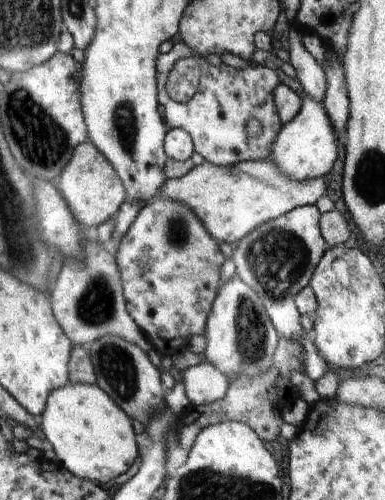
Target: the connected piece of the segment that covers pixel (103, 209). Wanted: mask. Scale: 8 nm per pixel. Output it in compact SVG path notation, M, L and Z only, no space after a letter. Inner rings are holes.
M91 141L76 146L70 162L64 167L56 184L82 228L100 226L108 218L116 216L120 206L126 201L125 186L117 170Z

